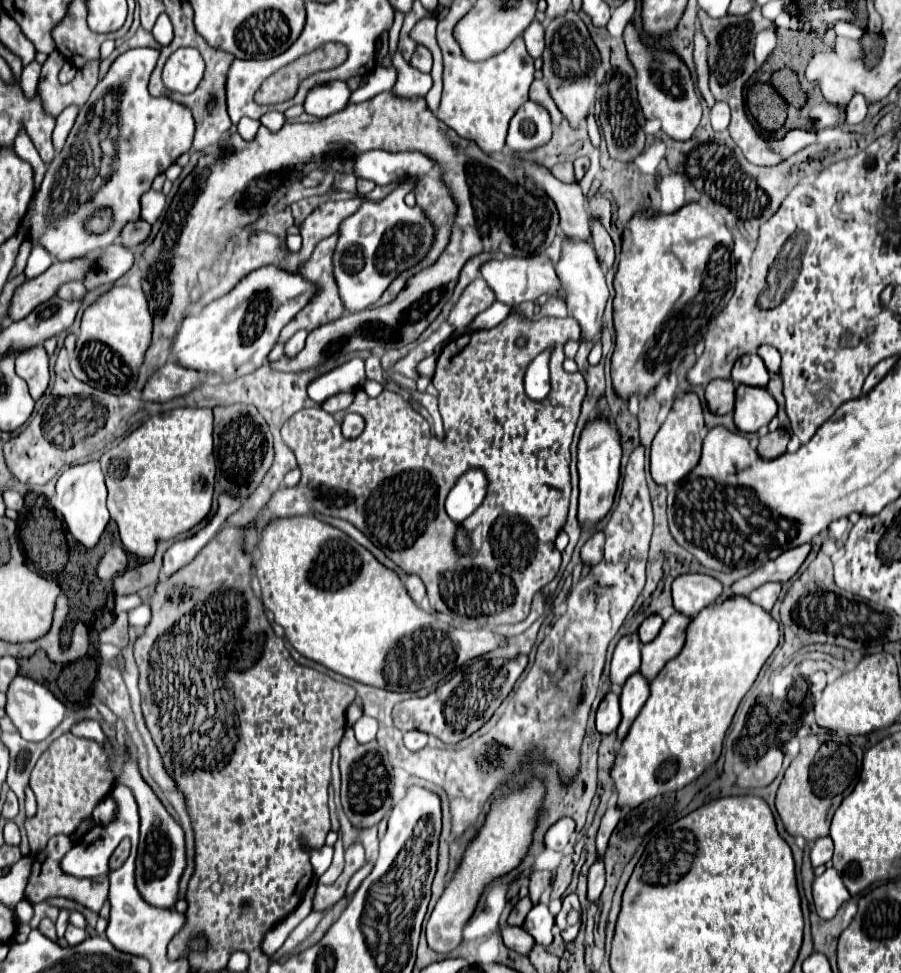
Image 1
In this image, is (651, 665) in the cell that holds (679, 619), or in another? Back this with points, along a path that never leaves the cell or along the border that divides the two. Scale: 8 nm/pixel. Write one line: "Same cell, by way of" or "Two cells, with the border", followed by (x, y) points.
Same cell, by way of (659, 645), (654, 663)

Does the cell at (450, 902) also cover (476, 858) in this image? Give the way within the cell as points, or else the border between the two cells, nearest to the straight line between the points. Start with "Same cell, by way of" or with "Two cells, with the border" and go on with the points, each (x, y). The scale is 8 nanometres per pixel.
Same cell, by way of (467, 880)

